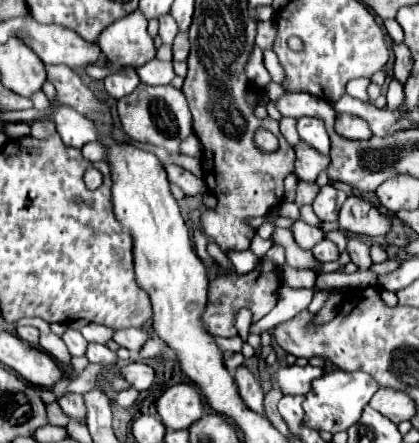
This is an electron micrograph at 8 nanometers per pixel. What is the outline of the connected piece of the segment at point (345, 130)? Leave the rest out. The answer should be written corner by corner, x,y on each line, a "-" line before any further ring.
338,114
334,130
346,140
370,140
372,136
368,124
362,122
358,116
350,116
350,114

